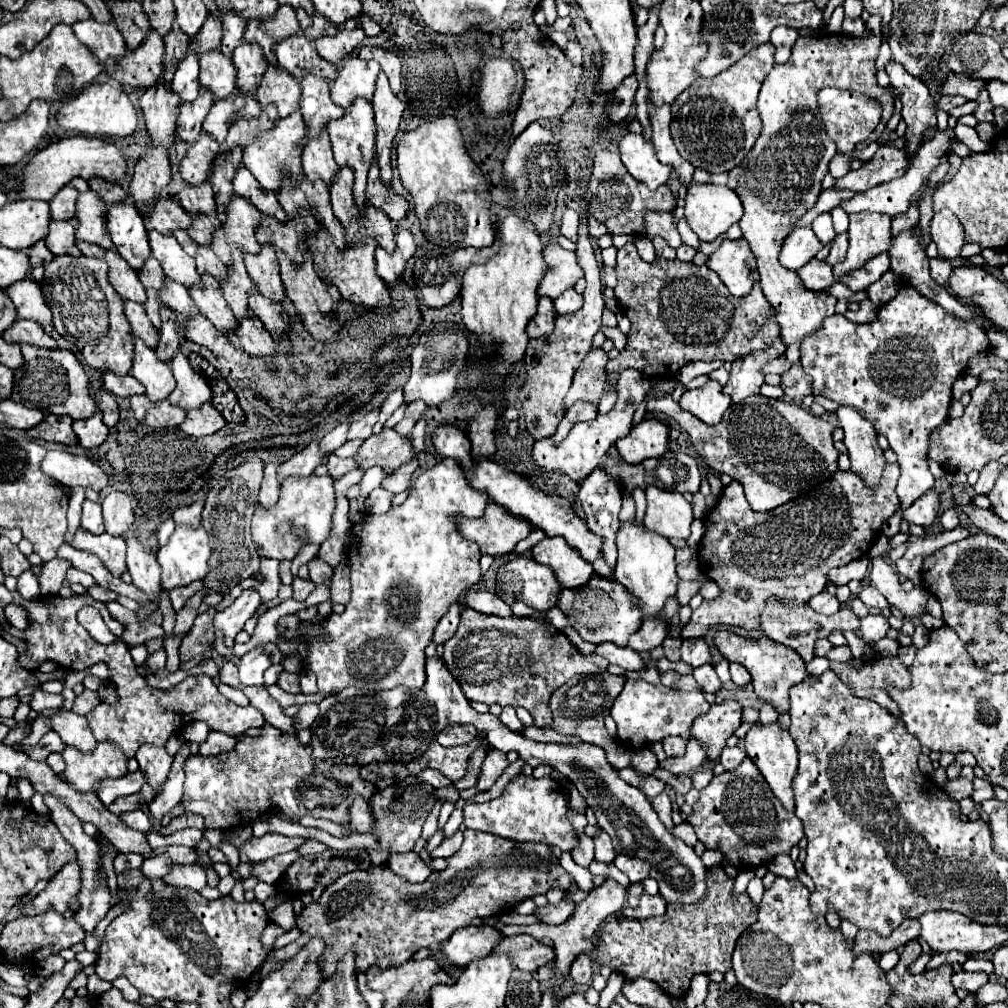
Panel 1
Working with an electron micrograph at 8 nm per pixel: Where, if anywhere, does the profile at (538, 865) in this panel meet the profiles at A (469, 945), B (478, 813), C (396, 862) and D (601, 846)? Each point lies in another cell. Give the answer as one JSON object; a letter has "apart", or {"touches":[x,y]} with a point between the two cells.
{"A":{"touches":[455,930]},"B":{"touches":[507,838]},"C":{"touches":[405,878]},"D":"apart"}

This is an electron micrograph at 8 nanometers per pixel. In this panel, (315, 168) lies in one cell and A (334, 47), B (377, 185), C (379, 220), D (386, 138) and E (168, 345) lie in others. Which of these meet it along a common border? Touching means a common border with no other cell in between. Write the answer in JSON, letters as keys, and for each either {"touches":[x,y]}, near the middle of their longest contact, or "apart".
{"A":"apart","B":"apart","C":{"touches":[334,175]},"D":"apart","E":"apart"}

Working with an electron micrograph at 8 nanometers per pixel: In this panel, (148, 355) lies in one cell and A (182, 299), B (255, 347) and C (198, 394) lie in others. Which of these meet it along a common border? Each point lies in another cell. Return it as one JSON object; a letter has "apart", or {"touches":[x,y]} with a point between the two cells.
{"A":"apart","B":"apart","C":{"touches":[174,378]}}

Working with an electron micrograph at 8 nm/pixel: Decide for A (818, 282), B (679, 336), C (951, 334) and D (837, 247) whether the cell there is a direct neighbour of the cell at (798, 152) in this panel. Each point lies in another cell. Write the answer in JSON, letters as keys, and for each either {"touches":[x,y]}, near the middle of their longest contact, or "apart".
{"A":{"touches":[805,286]},"B":{"touches":[774,314]},"C":{"touches":[818,329]},"D":"apart"}

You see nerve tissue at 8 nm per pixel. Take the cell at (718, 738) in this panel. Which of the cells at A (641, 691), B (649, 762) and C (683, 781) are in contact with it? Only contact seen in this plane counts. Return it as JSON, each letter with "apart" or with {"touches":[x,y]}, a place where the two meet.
{"A":{"touches":[697,716]},"B":"apart","C":"apart"}

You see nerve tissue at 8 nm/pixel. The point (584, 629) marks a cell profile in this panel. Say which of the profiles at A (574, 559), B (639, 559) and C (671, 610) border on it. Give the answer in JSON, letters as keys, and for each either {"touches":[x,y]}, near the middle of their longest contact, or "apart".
{"A":{"touches":[579,586]},"B":{"touches":[633,595]},"C":{"touches":[634,633]}}

